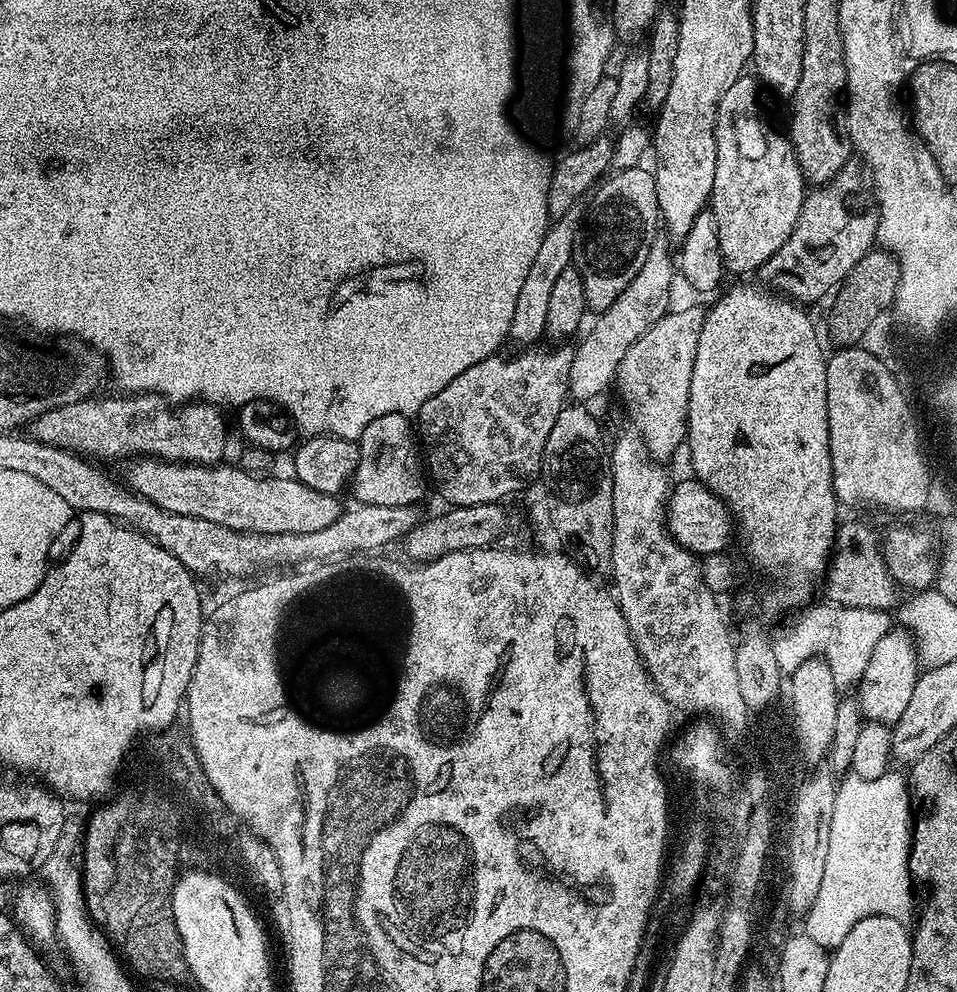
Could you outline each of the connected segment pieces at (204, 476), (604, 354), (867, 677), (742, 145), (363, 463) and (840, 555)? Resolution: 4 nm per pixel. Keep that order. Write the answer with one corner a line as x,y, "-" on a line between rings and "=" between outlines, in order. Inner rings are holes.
136,458
127,465
123,483
128,491
137,492
142,498
154,502
154,506
162,506
162,510
170,510
170,514
190,514
190,518
206,518
206,522
218,522
218,526
226,526
239,532
254,534
314,534
314,530
326,530
326,526
334,526
338,522
342,505
339,495
322,494
318,490
310,490
301,480
273,474
266,478
254,478
246,474
235,463
218,464
174,464
167,460
155,458
=
658,238
652,243
650,255
646,257
642,270
638,270
634,282
630,282
630,286
618,294
616,301
605,312
595,317
592,329
579,337
581,340
580,344
575,345
576,354
570,366
568,387
568,395
573,401
592,402
588,400
602,395
607,388
609,391
613,387
622,358
626,358
626,350
630,350
630,346
634,346
634,342
638,342
638,338
642,338
642,334
646,334
646,330
650,330
650,326
654,326
654,322
658,322
658,318
665,316
673,307
674,260
673,257
672,260
668,257
667,243
669,241
664,238
=
892,626
885,637
878,641
869,665
866,666
858,683
860,713
863,714
865,721
876,721
887,726
896,724
898,718
902,718
906,705
910,703
916,677
921,671
922,665
911,632
900,626
=
742,74
722,94
716,107
716,165
710,211
717,226
721,258
729,273
755,273
790,238
802,210
806,181
792,149
792,141
783,131
775,132
760,113
761,85
752,74
=
391,412
376,418
366,426
358,441
359,464
352,487
359,503
382,506
417,505
428,490
424,460
409,417
=
841,523
837,527
836,546
832,549
828,570
822,580
823,588
828,595
825,596
827,603
842,607
865,607
891,613
902,600
902,589
884,561
881,537
864,524

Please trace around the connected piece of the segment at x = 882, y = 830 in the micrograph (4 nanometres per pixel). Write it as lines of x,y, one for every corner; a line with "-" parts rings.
888,770
874,781
853,774
845,775
839,781
822,886
803,917
802,928
803,935
826,950
839,946
842,938
846,938
862,918
885,916
905,922
913,919
914,881
908,870
914,831
913,801
905,779
893,772

